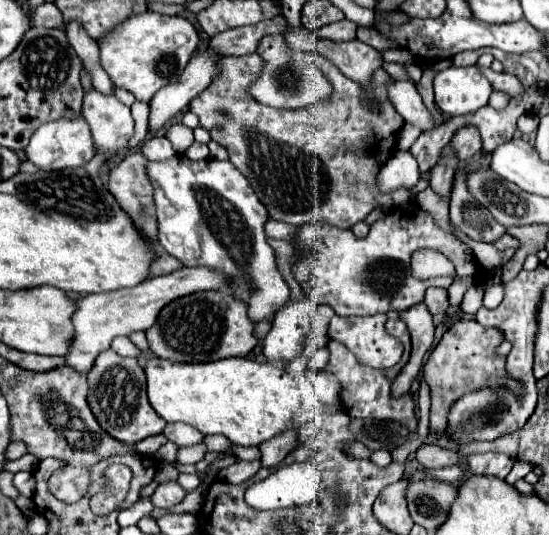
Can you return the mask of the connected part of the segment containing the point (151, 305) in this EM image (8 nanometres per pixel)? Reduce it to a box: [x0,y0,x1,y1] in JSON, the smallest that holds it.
[63,268,227,372]

